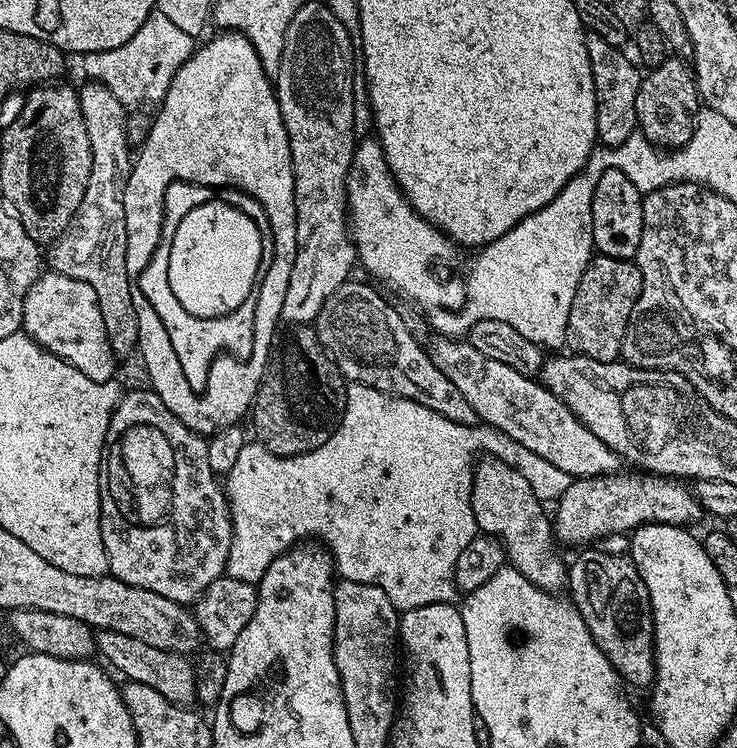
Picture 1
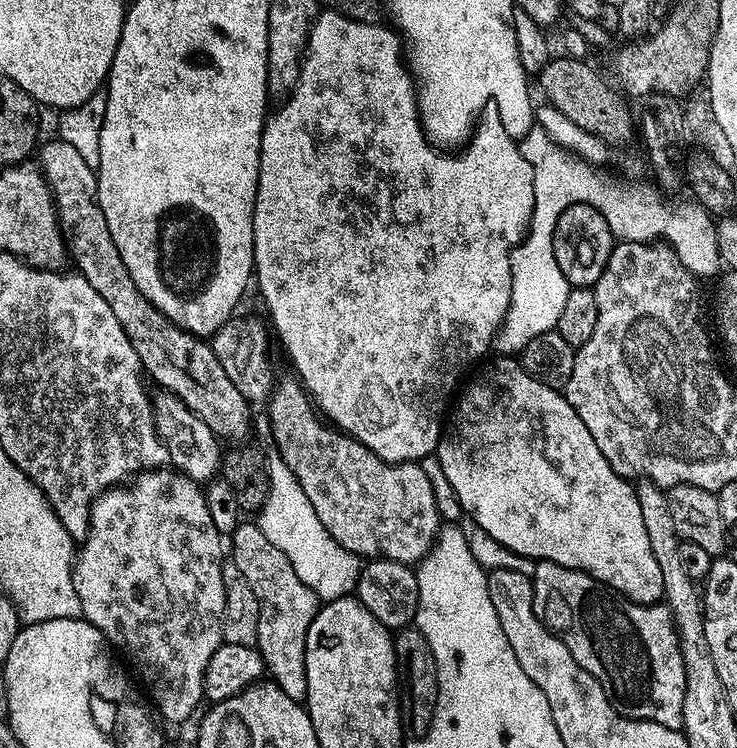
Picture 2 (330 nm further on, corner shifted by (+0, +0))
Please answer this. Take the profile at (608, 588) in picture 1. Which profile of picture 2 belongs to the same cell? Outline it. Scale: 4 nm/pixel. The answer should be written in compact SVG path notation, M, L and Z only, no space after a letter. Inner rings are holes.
M549 560L539 561L535 567L535 587L560 592L568 607L568 633L563 633L562 639L570 654L582 670L594 677L616 711L632 720L649 720L679 729L682 725L682 684L677 673L675 676L664 661L663 650L656 645L656 632L648 625L649 609L625 602L578 568L567 568Z

